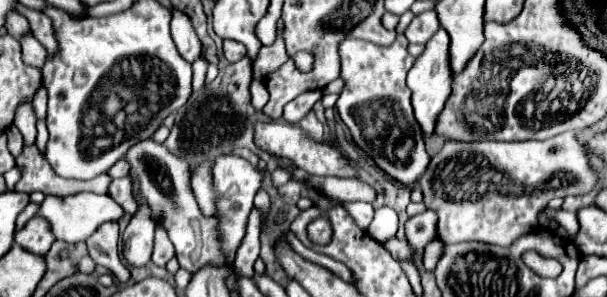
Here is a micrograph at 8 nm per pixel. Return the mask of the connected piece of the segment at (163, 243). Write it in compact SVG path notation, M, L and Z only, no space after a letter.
M158 227L158 229L156 229L156 237L154 237L152 263L158 265L158 267L164 267L172 257L174 257L174 245L170 243L168 235L164 233L164 229Z

